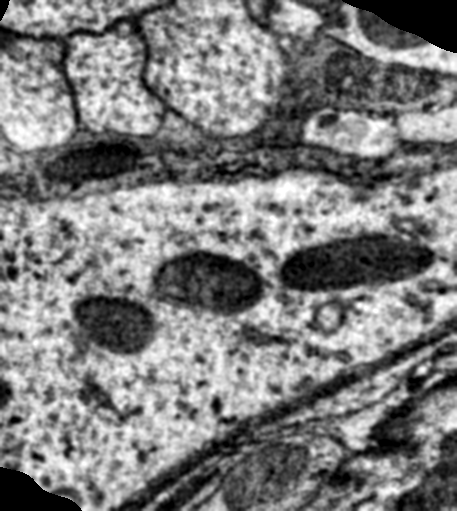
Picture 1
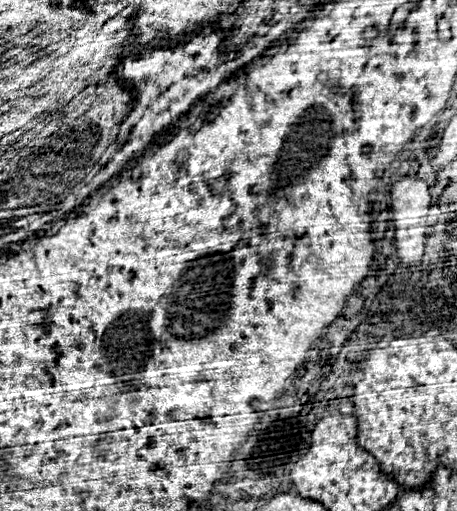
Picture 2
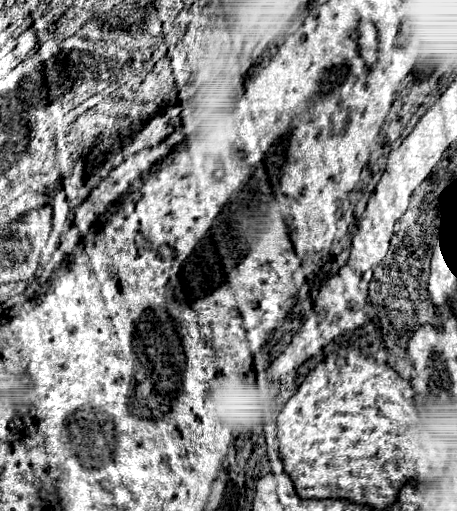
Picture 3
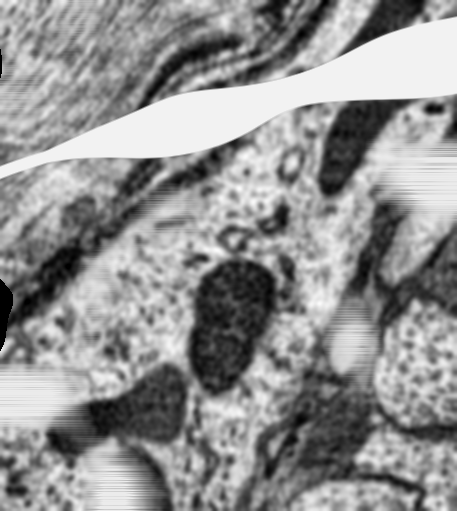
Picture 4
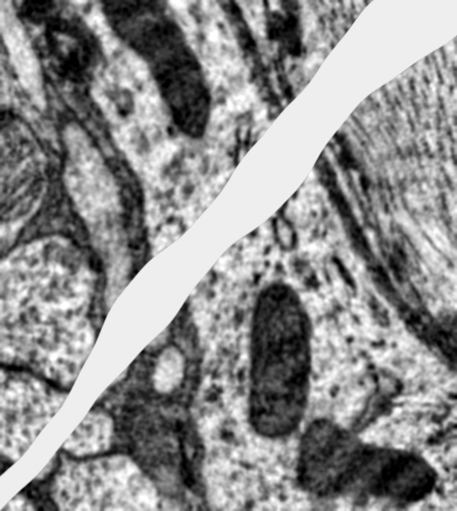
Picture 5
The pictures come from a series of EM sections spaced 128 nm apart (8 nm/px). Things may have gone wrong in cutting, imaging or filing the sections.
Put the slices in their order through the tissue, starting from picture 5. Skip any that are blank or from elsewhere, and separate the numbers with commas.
5, 4, 3, 1, 2

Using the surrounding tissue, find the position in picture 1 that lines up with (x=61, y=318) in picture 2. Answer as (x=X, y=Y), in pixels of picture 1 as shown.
(x=132, y=403)

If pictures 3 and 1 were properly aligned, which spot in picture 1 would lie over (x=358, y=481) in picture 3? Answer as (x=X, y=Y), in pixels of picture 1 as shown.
(x=177, y=48)

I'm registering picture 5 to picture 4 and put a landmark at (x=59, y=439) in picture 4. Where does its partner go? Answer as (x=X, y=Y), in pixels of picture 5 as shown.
(x=427, y=489)

